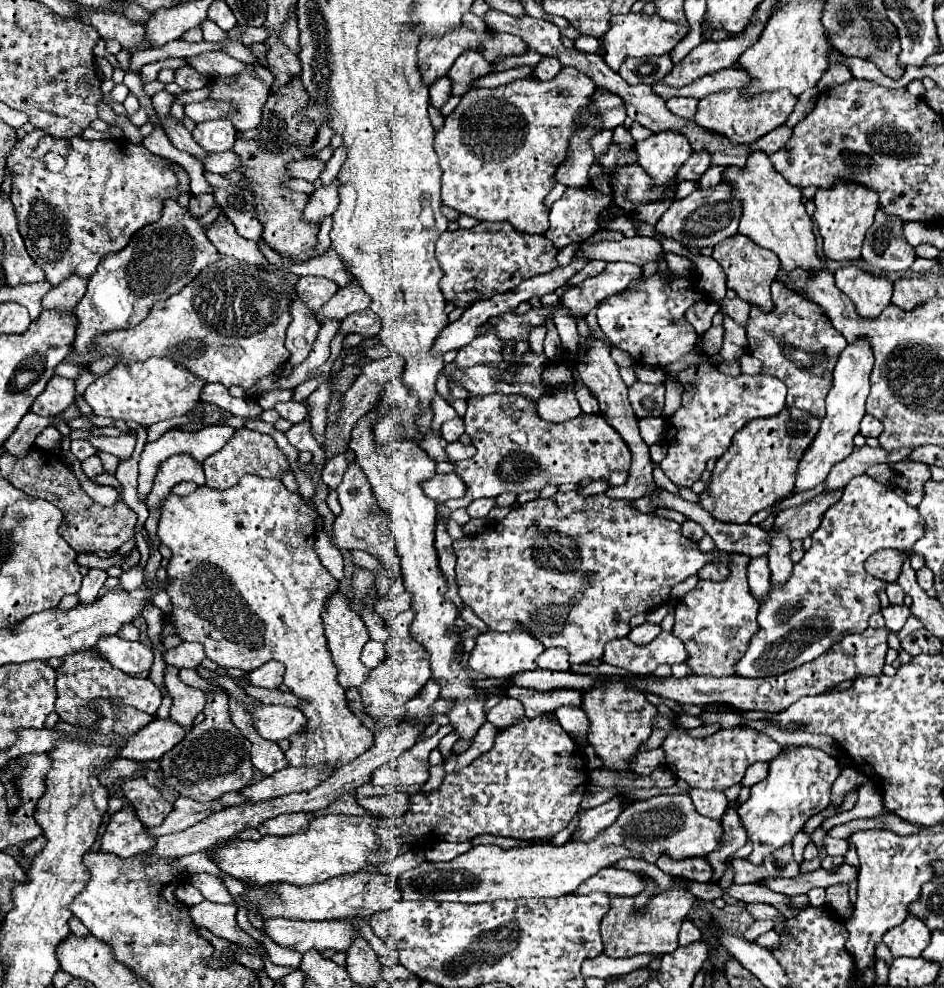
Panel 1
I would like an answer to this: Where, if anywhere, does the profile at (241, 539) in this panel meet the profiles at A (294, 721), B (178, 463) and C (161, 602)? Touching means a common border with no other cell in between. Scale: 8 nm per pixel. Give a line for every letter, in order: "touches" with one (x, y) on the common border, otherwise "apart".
A: touches (305, 723)
B: touches (158, 518)
C: touches (171, 602)

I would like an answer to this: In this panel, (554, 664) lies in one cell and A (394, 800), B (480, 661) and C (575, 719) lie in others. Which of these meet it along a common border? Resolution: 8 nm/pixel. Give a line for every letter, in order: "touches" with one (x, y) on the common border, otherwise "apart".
A: apart
B: touches (538, 656)
C: apart

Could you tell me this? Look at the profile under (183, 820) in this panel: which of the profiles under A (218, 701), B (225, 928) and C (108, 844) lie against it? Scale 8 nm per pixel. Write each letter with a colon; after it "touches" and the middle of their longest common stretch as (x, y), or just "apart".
A: touches (197, 800)
B: apart
C: touches (151, 833)

